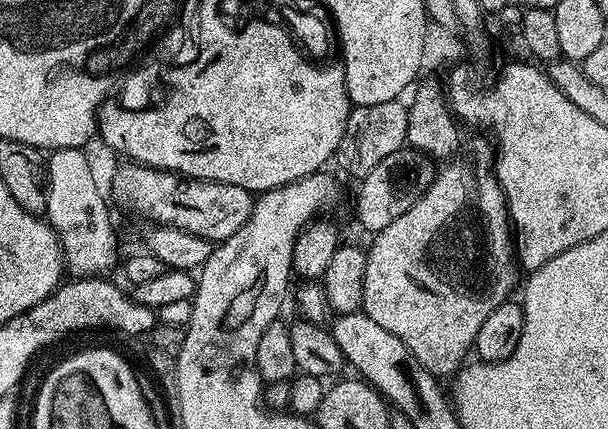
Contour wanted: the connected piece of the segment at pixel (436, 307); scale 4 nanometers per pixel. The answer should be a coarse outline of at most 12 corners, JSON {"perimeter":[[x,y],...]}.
{"perimeter":[[490,142],[372,238],[361,309],[434,377],[515,264]]}

